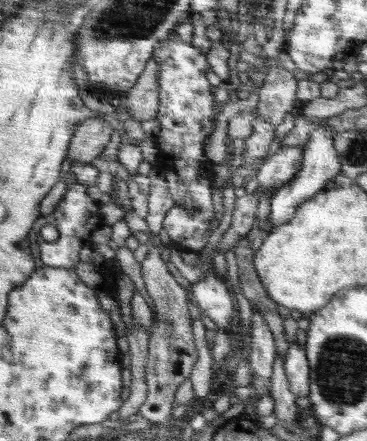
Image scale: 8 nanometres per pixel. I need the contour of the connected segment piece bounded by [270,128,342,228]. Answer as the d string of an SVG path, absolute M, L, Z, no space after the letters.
M324 128L311 132L311 138L303 148L303 161L300 170L292 180L278 188L270 198L270 220L273 228L288 222L295 215L298 206L324 188L332 177L342 174L341 160L334 148L334 137L335 134L332 131L324 130Z

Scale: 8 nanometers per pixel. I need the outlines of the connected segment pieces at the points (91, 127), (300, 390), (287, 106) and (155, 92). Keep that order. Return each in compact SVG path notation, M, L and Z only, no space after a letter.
M90 118L84 121L71 138L68 164L91 162L99 157L110 142L112 131L112 126L100 118Z
M295 339L289 342L283 362L291 391L302 398L308 396L308 362L306 362L306 355Z
M271 66L259 89L259 101L255 112L274 128L297 106L296 93L299 80L282 66Z
M149 60L135 85L127 91L127 97L123 98L130 107L126 112L134 122L141 123L156 117L160 102L158 71L156 60Z

